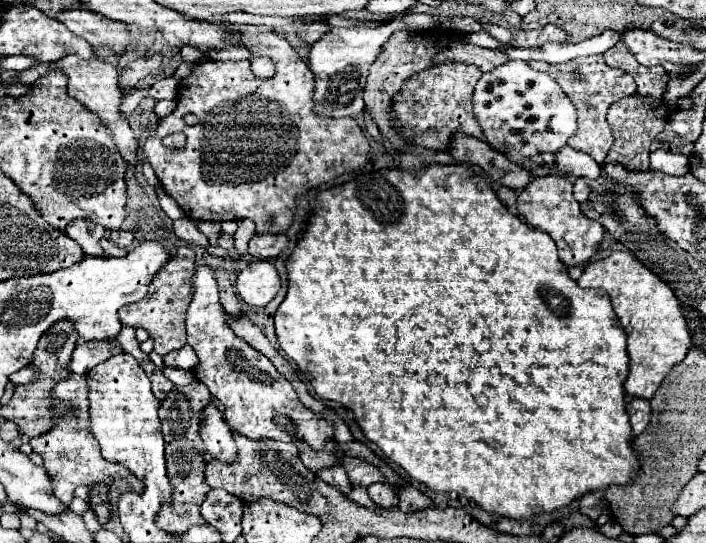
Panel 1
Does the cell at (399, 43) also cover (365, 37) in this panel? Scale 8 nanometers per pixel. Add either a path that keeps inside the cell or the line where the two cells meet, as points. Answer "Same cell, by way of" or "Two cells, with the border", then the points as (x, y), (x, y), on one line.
Two cells, with the border (367, 78), (369, 69), (382, 55), (383, 47), (395, 31), (406, 30), (406, 28), (409, 30), (432, 30), (432, 28), (436, 28)

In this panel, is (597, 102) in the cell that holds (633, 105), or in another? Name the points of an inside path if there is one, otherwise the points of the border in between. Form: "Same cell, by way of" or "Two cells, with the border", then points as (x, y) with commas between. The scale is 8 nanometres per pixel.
Two cells, with the border (604, 163), (610, 148), (614, 145), (614, 137), (606, 120), (608, 108), (614, 102), (618, 102), (618, 100), (637, 95)

